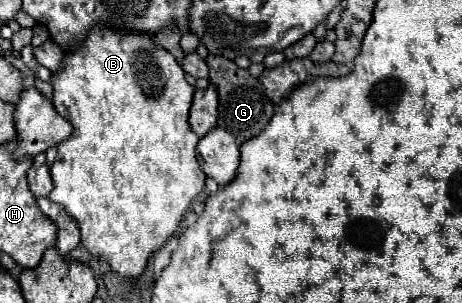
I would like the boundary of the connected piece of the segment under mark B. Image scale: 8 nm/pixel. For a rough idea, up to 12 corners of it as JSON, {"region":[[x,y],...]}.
{"region":[[92,28],[52,74],[50,200],[126,278],[204,188],[194,88]]}

